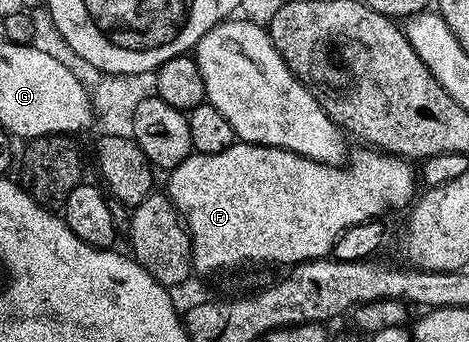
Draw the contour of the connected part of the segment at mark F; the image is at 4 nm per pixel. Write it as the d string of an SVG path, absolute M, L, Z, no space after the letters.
M236 142L228 146L228 150L220 150L220 154L194 152L187 160L169 169L170 181L164 192L178 209L178 215L190 233L193 271L210 276L221 268L238 268L245 260L250 264L278 263L285 266L303 264L305 260L321 260L333 253L344 230L381 217L381 212L389 208L409 205L416 196L415 165L400 156L379 152L369 146L361 150L363 152L355 156L353 153L345 166L339 166L321 164L283 148Z

